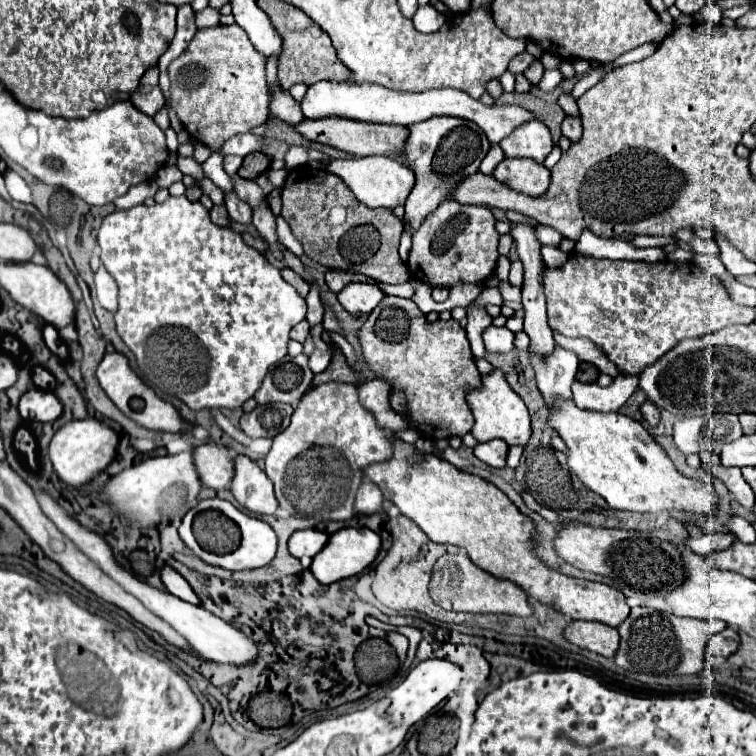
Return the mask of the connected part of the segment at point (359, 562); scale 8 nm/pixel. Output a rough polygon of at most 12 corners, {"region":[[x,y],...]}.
{"region":[[341,528],[313,558],[321,584],[361,574],[381,538]]}

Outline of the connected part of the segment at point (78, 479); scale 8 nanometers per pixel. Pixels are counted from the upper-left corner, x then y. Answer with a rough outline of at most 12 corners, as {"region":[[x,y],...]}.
{"region":[[95,418],[55,432],[49,458],[65,484],[89,482],[119,436]]}

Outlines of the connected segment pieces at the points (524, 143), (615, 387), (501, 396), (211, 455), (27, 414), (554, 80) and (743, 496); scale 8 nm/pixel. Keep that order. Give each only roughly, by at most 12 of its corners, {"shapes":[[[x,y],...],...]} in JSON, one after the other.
{"shapes":[[[535,118],[503,138],[505,158],[543,162],[553,148]],[[619,374],[611,386],[573,382],[579,408],[617,412],[639,384]],[[501,370],[469,392],[477,442],[527,446],[531,418]],[[201,444],[193,462],[203,486],[229,488],[233,458],[227,448]],[[29,390],[19,400],[23,420],[53,422],[63,412],[53,392]],[[558,69],[545,70],[538,87],[552,90],[562,81]],[[707,466],[743,508],[751,510],[753,490],[743,480],[741,468]]]}

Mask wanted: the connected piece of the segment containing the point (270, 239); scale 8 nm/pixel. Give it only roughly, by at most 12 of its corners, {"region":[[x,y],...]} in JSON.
{"region":[[265,200],[253,210],[253,224],[267,244],[277,242],[273,212]]}

